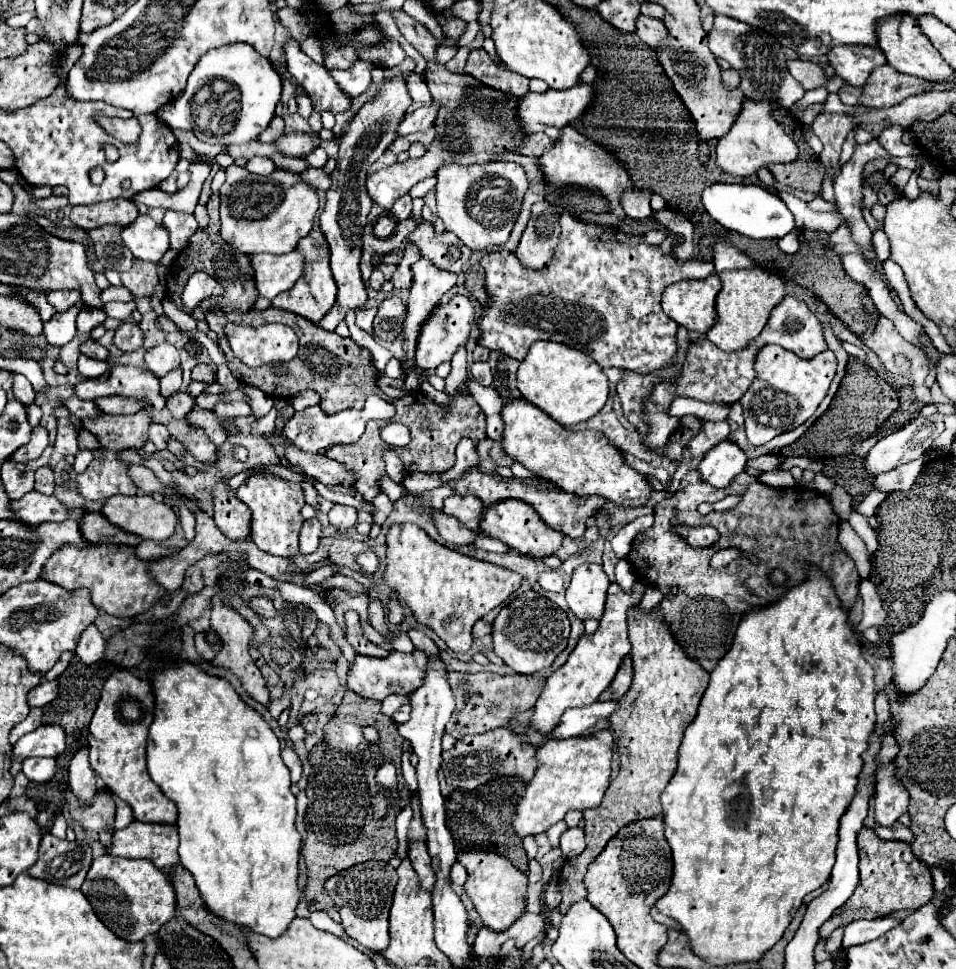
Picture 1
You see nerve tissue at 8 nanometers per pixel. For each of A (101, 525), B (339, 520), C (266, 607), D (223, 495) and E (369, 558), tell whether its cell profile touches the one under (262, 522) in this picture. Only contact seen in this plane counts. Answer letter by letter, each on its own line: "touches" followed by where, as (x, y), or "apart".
A: apart
B: apart
C: apart
D: touches (248, 514)
E: apart

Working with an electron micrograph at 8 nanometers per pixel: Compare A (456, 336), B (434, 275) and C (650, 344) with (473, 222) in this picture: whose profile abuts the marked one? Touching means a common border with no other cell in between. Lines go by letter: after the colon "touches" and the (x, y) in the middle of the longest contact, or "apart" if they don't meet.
A: apart
B: apart
C: touches (491, 249)

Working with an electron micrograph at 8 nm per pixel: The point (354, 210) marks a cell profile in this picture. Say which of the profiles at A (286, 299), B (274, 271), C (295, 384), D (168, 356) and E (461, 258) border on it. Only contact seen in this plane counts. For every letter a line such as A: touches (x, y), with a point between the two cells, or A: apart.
A: touches (331, 273)
B: apart
C: touches (324, 329)
D: apart
E: apart

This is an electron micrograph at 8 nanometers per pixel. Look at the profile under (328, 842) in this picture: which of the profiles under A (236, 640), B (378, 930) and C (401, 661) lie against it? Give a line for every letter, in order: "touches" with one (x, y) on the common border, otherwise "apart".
A: apart
B: touches (340, 871)
C: touches (363, 696)

